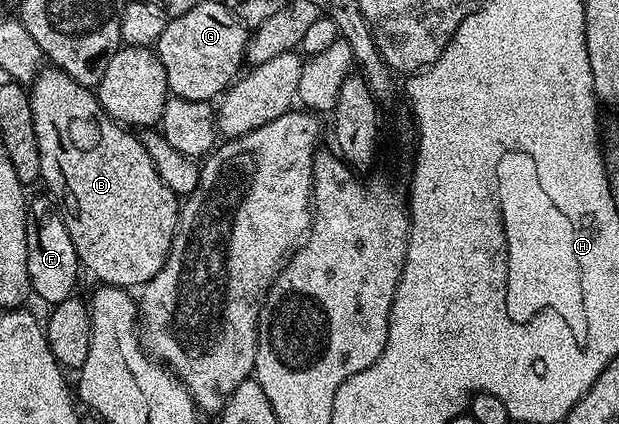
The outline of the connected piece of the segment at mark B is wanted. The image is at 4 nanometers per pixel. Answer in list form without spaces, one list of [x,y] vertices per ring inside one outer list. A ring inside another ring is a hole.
[[[43,68],[37,73],[31,85],[28,87],[29,99],[31,100],[31,116],[35,120],[35,140],[39,140],[39,168],[41,169],[40,181],[45,182],[47,189],[53,193],[53,198],[58,202],[59,213],[67,232],[71,236],[71,243],[75,246],[80,265],[85,270],[89,269],[98,279],[98,283],[107,286],[120,286],[122,288],[140,288],[148,284],[163,268],[167,256],[171,252],[173,237],[177,231],[177,219],[179,217],[179,196],[163,184],[151,156],[147,152],[144,141],[140,137],[136,138],[132,129],[126,128],[120,122],[115,121],[101,107],[101,102],[97,99],[96,93],[88,86],[81,86],[71,76],[67,76],[56,68]]]

